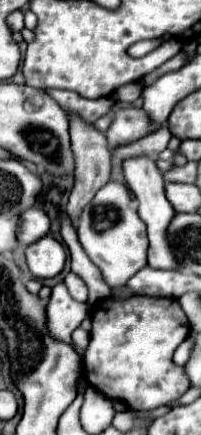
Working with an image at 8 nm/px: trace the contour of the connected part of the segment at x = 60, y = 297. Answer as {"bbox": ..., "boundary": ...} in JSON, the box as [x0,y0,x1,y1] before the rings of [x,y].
{"bbox":[46,284,90,344],"boundary":[[[56,284],[51,290],[46,306],[48,328],[54,338],[72,344],[70,334],[80,326],[84,318],[90,316],[90,306],[86,302],[76,302],[64,284]]]}

